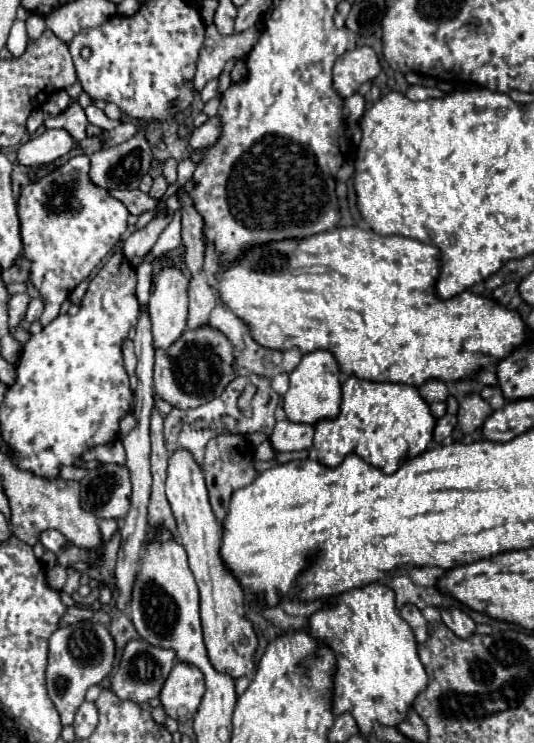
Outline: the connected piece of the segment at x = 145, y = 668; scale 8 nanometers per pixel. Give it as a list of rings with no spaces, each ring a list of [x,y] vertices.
[[[143,639],[141,641],[129,641],[125,651],[123,651],[119,671],[111,679],[111,689],[121,699],[129,699],[129,701],[135,701],[135,703],[145,703],[145,701],[159,695],[169,671],[173,669],[173,665],[175,665],[175,653],[171,649],[153,647]]]

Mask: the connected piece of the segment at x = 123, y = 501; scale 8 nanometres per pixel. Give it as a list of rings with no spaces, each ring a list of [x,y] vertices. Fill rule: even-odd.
[[[99,465],[81,479],[81,507],[99,519],[123,519],[129,495],[131,477],[125,465]]]

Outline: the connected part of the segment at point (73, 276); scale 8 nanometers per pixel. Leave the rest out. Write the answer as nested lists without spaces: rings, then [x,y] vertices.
[[[87,155],[71,157],[53,173],[29,183],[17,201],[23,255],[31,263],[29,281],[45,299],[41,325],[51,323],[59,315],[59,307],[69,293],[93,273],[127,231],[129,211],[119,199],[113,199],[109,191],[89,179],[89,163]]]

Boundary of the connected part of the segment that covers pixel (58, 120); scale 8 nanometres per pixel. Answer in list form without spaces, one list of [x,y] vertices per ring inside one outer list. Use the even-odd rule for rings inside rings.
[[[71,103],[61,115],[45,119],[47,129],[67,129],[75,141],[87,137],[87,125],[89,121],[85,119],[85,111],[77,103]]]

